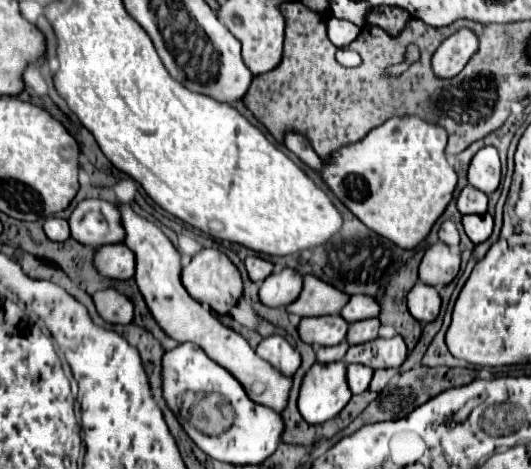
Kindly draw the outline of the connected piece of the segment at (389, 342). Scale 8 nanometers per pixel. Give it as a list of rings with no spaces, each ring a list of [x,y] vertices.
[[[396,334],[392,338],[374,338],[370,342],[350,346],[344,360],[348,364],[356,362],[372,370],[378,370],[378,368],[400,368],[406,356],[408,356],[406,344],[402,342],[402,336]]]

